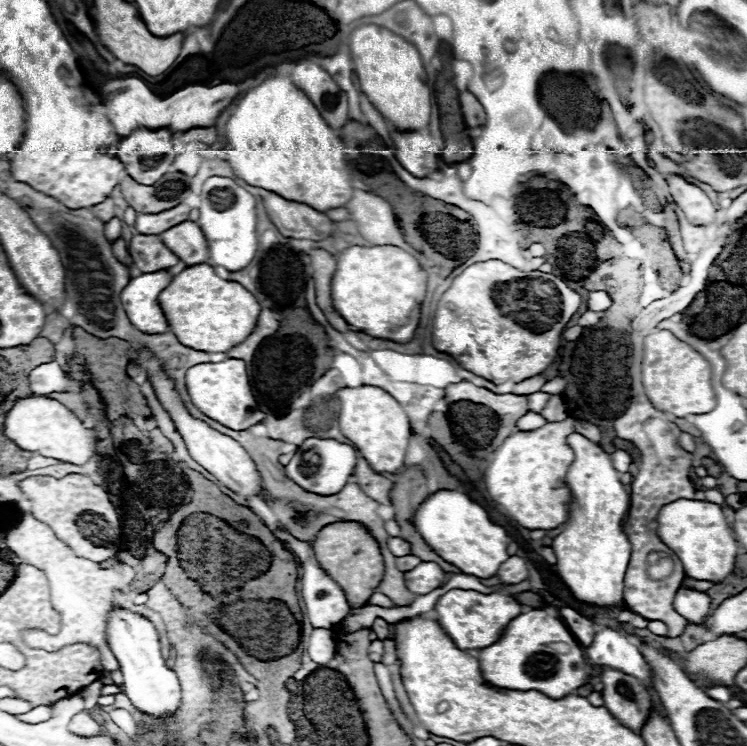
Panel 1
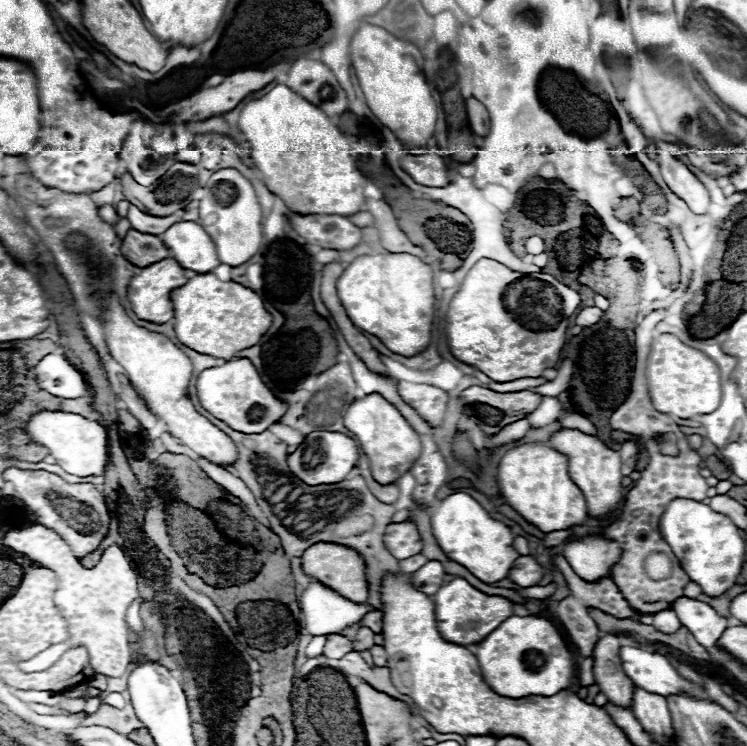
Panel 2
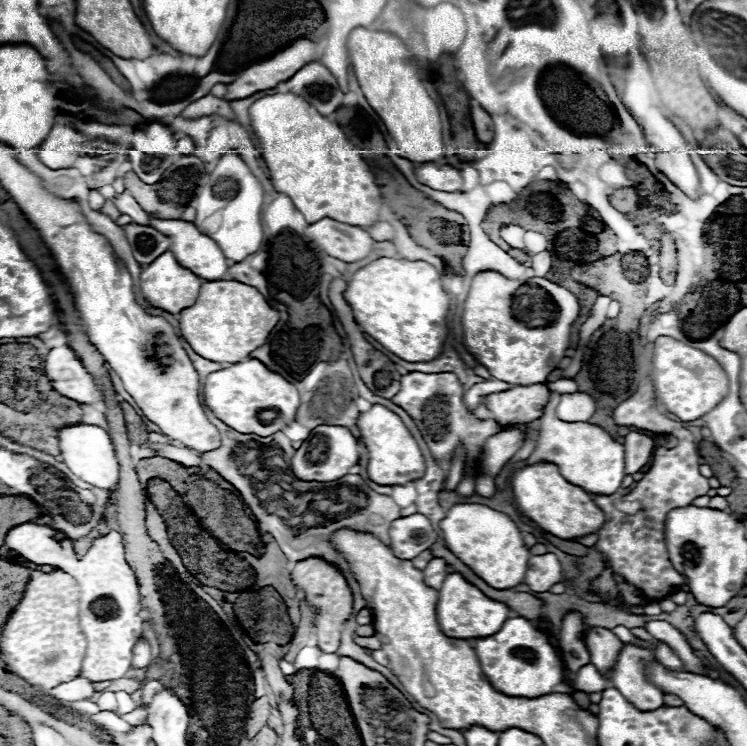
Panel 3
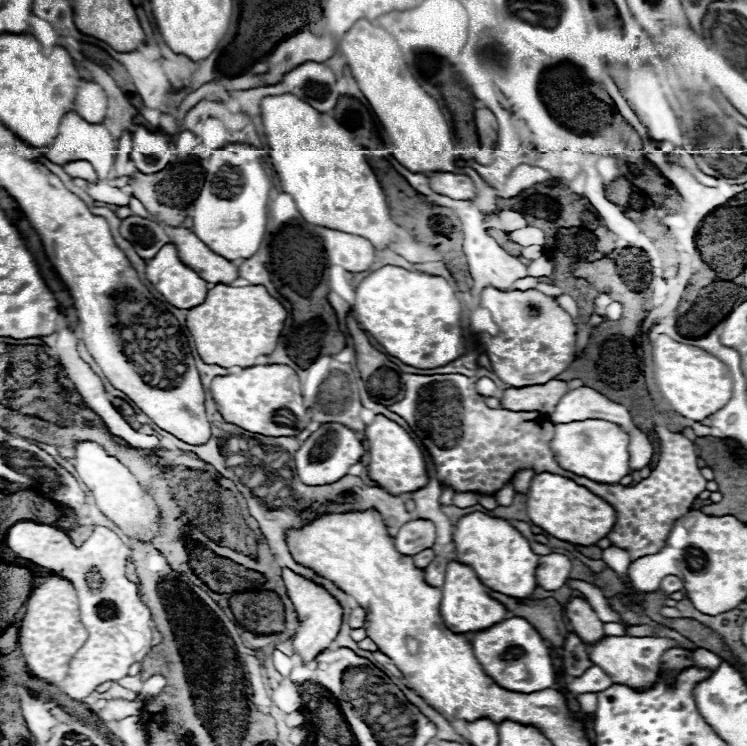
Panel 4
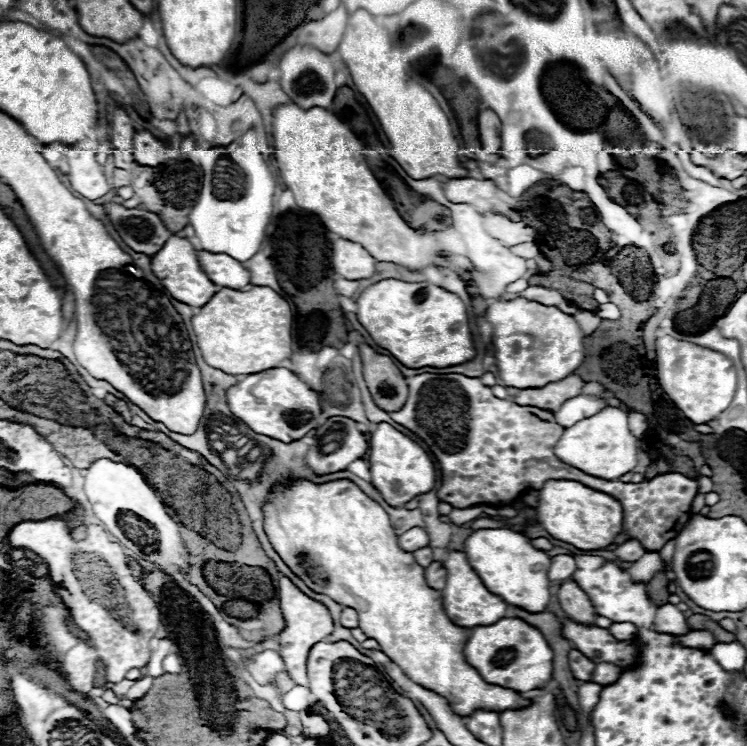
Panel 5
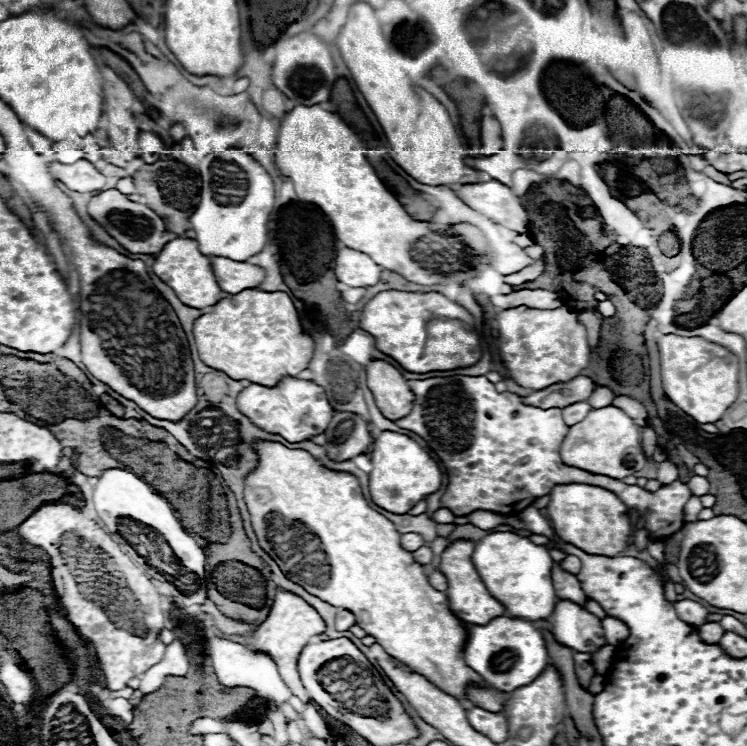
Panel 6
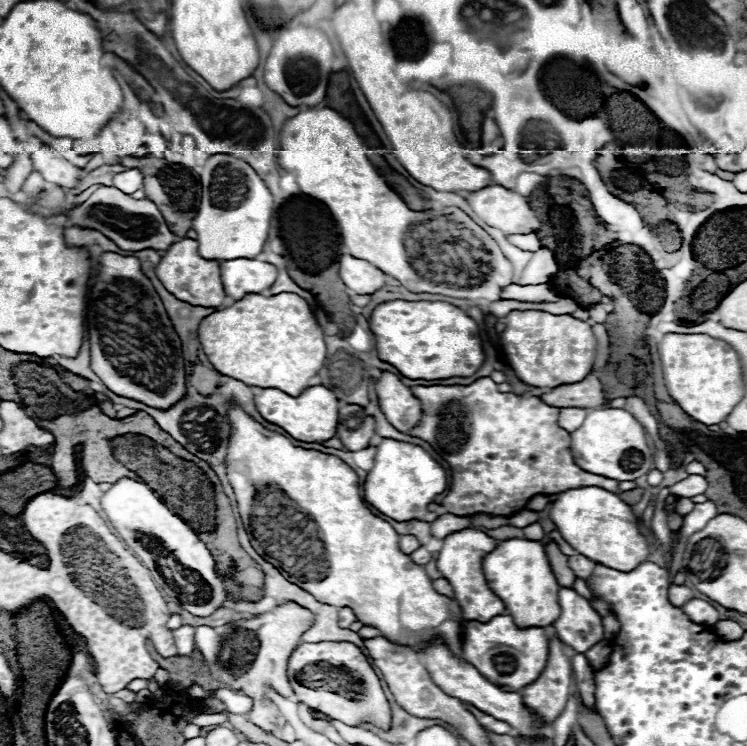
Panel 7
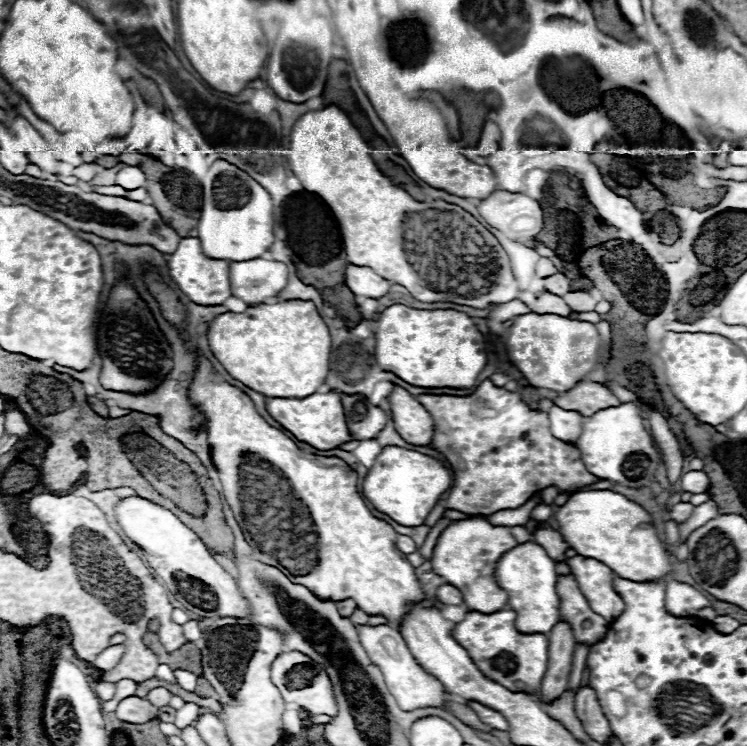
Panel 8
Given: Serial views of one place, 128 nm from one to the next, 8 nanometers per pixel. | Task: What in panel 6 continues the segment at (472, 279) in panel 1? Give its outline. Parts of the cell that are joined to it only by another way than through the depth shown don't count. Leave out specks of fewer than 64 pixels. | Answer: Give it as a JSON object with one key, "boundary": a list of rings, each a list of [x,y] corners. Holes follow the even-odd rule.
{"boundary":[[[528,306],[508,308],[496,316],[496,322],[498,322],[498,332],[500,332],[500,358],[504,366],[508,368],[510,376],[524,388],[544,390],[552,384],[568,382],[580,376],[580,372],[588,366],[590,346],[588,346],[586,328],[578,322],[576,312],[568,310],[566,306],[556,308],[556,310],[538,310],[538,308],[528,308]]]}

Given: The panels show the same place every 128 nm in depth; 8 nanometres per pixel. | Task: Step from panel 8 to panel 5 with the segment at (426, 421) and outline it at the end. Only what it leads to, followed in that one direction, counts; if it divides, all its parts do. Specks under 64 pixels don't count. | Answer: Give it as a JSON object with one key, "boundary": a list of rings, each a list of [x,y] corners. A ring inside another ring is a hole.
{"boundary":[[[368,344],[360,346],[364,380],[374,398],[374,402],[386,412],[398,412],[408,398],[408,384],[398,370],[398,366],[378,352],[374,352]]]}

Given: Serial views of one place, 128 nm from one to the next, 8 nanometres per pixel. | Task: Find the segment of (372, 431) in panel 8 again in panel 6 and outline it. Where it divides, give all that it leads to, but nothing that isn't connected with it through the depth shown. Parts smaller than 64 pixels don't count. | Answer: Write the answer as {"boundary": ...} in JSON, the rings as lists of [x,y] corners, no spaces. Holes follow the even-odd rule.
{"boundary":[[[336,412],[324,436],[328,438],[324,450],[332,460],[354,458],[356,454],[366,452],[366,448],[372,444],[366,420],[354,412]]]}

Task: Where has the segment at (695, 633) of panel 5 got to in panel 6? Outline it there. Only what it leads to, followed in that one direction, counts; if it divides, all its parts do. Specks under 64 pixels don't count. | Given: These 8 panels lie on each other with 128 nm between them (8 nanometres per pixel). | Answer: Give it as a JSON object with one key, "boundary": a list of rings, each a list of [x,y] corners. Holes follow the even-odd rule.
{"boundary":[[[708,622],[708,624],[698,626],[698,634],[706,644],[718,644],[724,630],[722,630],[722,626],[718,622]]]}

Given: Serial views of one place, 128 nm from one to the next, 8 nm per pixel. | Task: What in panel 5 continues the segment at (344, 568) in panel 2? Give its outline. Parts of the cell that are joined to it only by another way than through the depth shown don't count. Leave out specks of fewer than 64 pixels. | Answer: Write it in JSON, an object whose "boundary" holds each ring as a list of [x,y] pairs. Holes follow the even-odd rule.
{"boundary":[[[280,576],[280,586],[278,586],[278,598],[280,598],[280,610],[282,610],[282,618],[286,622],[286,628],[276,636],[280,648],[278,648],[278,654],[282,656],[284,660],[284,666],[286,666],[286,672],[290,676],[290,680],[294,684],[300,684],[300,686],[306,686],[308,684],[308,678],[306,678],[306,658],[308,658],[308,650],[324,640],[332,630],[334,630],[334,624],[332,624],[332,618],[330,618],[330,612],[316,600],[308,598],[306,594],[302,594],[286,576]]]}

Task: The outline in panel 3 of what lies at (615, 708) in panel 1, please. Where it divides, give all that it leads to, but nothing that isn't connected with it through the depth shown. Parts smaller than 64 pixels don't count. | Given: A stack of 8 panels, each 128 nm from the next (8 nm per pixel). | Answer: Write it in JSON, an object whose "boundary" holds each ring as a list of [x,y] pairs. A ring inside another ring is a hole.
{"boundary":[[[588,628],[584,642],[588,644],[588,652],[592,656],[592,664],[606,676],[608,668],[614,666],[616,656],[622,648],[622,642],[616,638],[616,634],[612,634],[612,630],[608,628]]]}

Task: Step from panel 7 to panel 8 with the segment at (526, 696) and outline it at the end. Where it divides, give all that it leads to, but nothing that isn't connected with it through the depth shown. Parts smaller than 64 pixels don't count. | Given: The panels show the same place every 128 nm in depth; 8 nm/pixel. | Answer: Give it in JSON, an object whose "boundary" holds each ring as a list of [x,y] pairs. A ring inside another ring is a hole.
{"boundary":[[[558,622],[548,634],[548,670],[542,678],[542,698],[558,698],[568,688],[568,678],[572,670],[572,652],[576,648],[576,638],[568,622]]]}

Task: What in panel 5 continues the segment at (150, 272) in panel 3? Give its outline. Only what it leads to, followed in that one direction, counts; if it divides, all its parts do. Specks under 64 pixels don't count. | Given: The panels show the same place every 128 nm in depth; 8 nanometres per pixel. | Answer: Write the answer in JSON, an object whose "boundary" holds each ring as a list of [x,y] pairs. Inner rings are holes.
{"boundary":[[[172,236],[160,248],[160,252],[156,252],[152,256],[152,272],[160,278],[162,286],[168,290],[168,294],[172,298],[176,298],[178,302],[184,302],[188,306],[196,306],[196,308],[204,306],[218,290],[222,289],[222,286],[218,288],[214,282],[210,282],[206,272],[200,268],[196,248],[192,246],[192,242],[186,238],[178,238],[178,236]]]}

